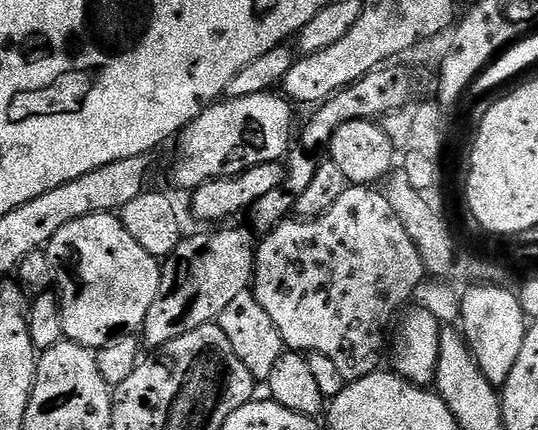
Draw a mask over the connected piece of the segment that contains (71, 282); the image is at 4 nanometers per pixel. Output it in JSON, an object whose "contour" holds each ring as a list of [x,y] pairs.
{"contour":[[[99,212],[78,218],[54,234],[46,251],[58,285],[62,330],[67,339],[99,350],[112,340],[143,329],[150,305],[158,298],[162,264],[130,238],[119,215]]]}

